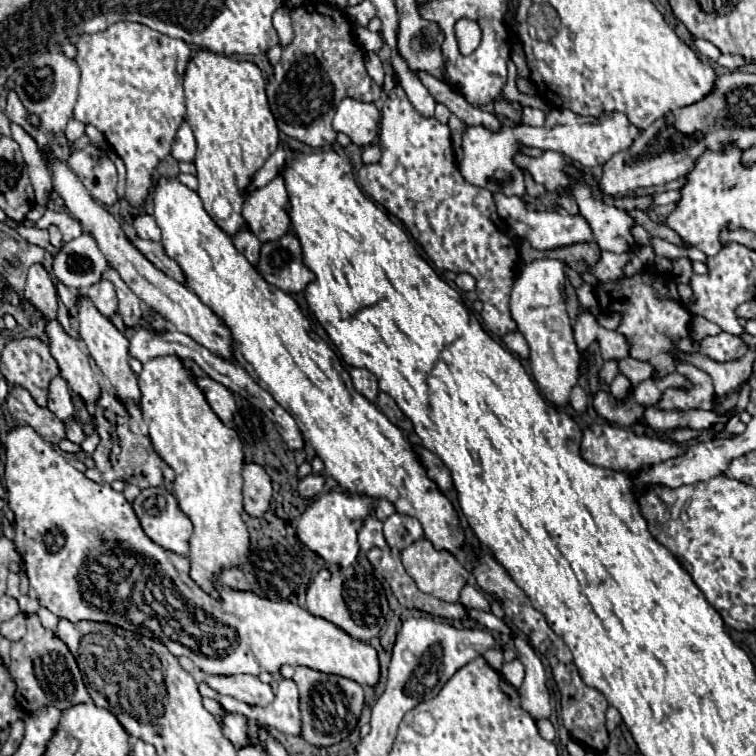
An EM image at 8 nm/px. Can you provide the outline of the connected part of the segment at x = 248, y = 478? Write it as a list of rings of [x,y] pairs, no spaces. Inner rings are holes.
[[[245,464],[243,468],[243,500],[249,516],[263,516],[271,504],[271,480],[259,464]]]

